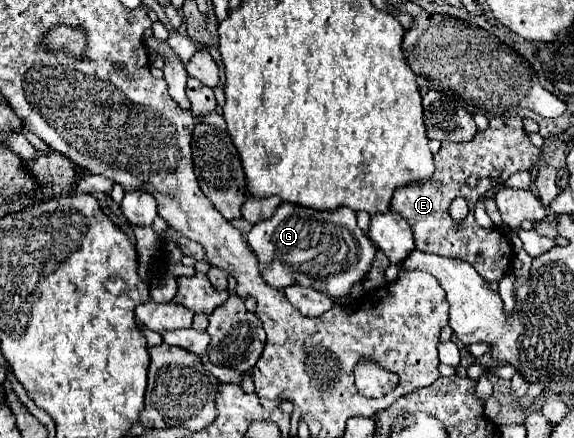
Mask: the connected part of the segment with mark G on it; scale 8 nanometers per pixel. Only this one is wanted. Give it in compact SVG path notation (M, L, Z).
M281 202L271 218L251 228L247 242L259 258L261 276L269 286L283 290L291 284L301 284L321 290L333 300L349 296L349 290L369 272L375 256L373 242L357 226L355 212L349 208L319 212Z

